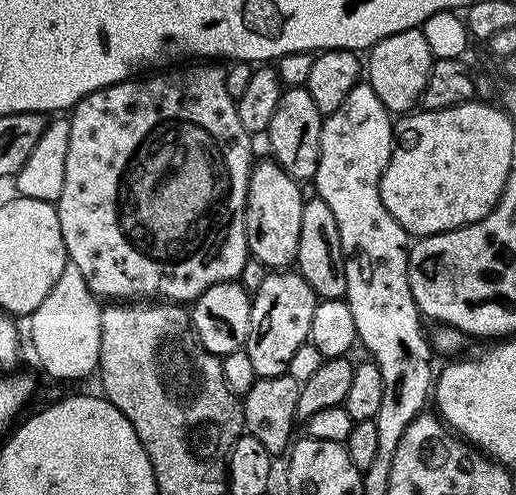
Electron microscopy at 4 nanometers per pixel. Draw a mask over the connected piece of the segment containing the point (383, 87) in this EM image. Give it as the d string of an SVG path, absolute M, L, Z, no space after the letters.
M419 28L395 32L395 36L376 42L367 57L367 81L371 88L375 88L375 96L379 96L394 115L412 111L421 101L421 93L435 61L431 48L427 48L427 40L423 40L423 32Z

